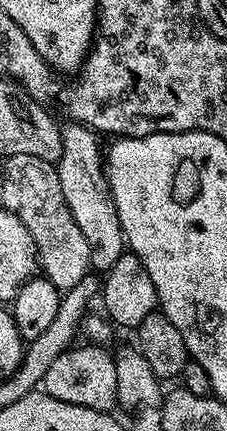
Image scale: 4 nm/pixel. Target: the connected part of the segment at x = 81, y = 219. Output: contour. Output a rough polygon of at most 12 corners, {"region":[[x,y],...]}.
{"region":[[73,121],[56,170],[91,268],[124,254],[99,136]]}

